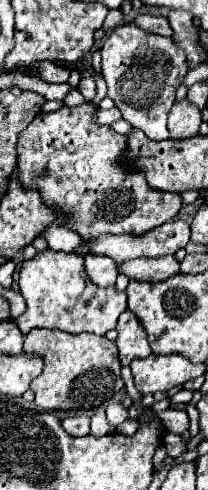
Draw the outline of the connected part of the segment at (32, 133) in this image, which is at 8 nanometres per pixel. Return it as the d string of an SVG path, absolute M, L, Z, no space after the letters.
M82 104L82 106L62 106L56 112L44 114L40 112L20 134L18 134L18 176L24 186L36 186L40 190L42 200L58 210L58 216L68 222L68 228L78 232L82 238L98 238L104 234L144 234L152 228L162 226L172 220L180 206L180 194L172 192L156 192L146 184L144 174L126 170L120 164L124 154L126 138L116 134L110 126L98 126L92 120L92 114L98 106Z

